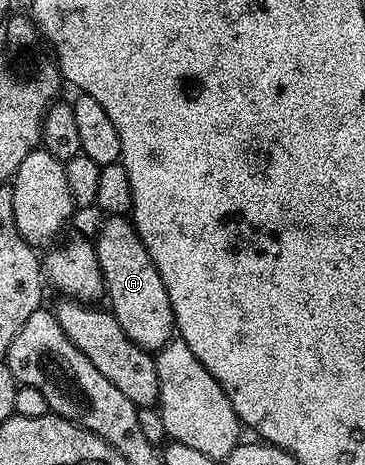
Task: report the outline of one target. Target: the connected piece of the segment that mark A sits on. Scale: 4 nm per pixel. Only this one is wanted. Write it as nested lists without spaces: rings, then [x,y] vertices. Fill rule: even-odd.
[[[109,216],[104,221],[95,237],[95,247],[104,293],[109,298],[108,309],[134,344],[148,352],[158,352],[175,338],[173,309],[163,276],[159,276],[159,268],[155,268],[147,248],[143,248],[143,240],[128,217]]]

